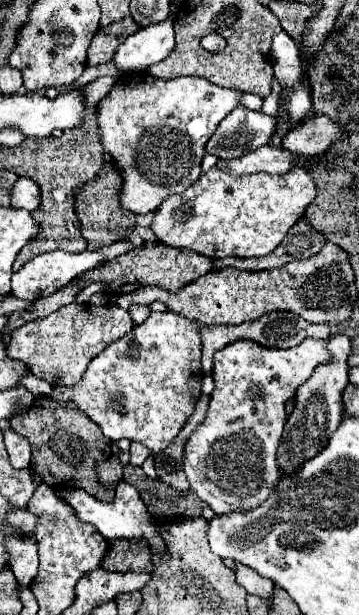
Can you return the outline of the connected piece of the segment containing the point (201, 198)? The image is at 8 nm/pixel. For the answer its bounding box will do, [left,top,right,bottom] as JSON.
[150,168,316,258]

